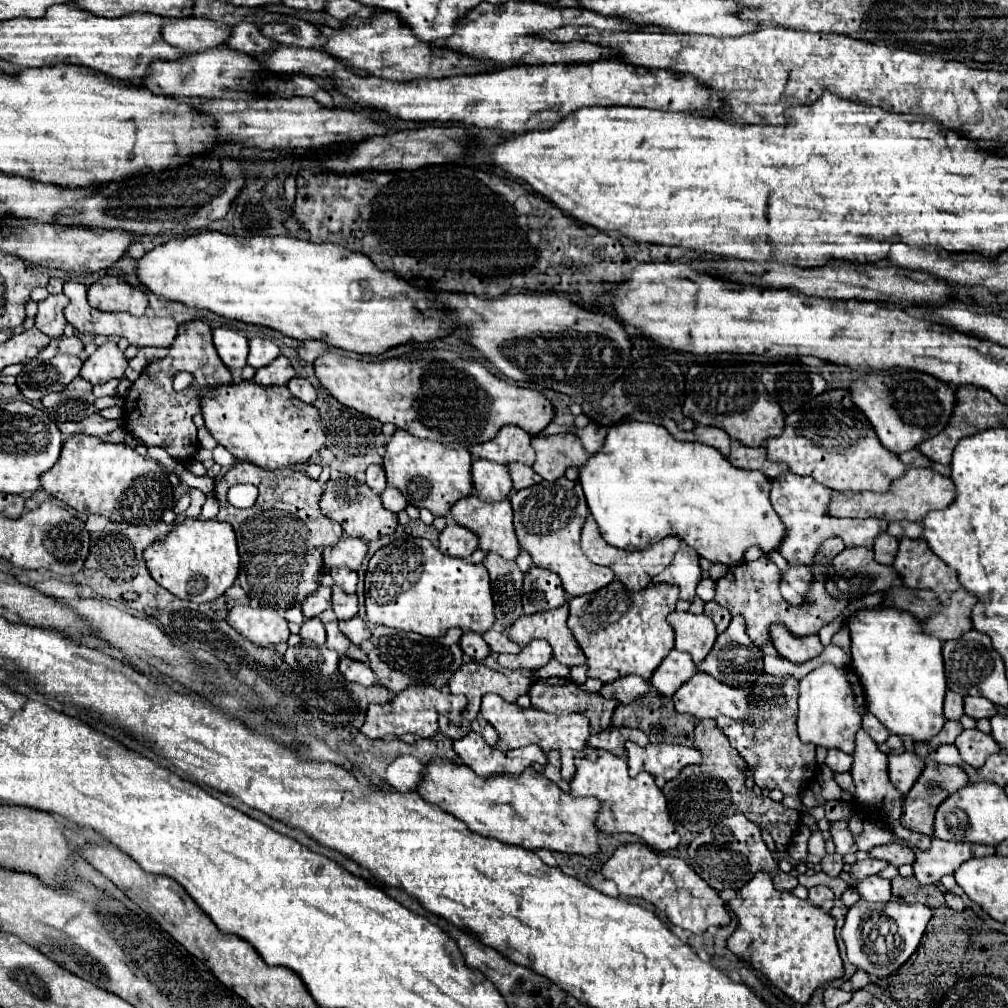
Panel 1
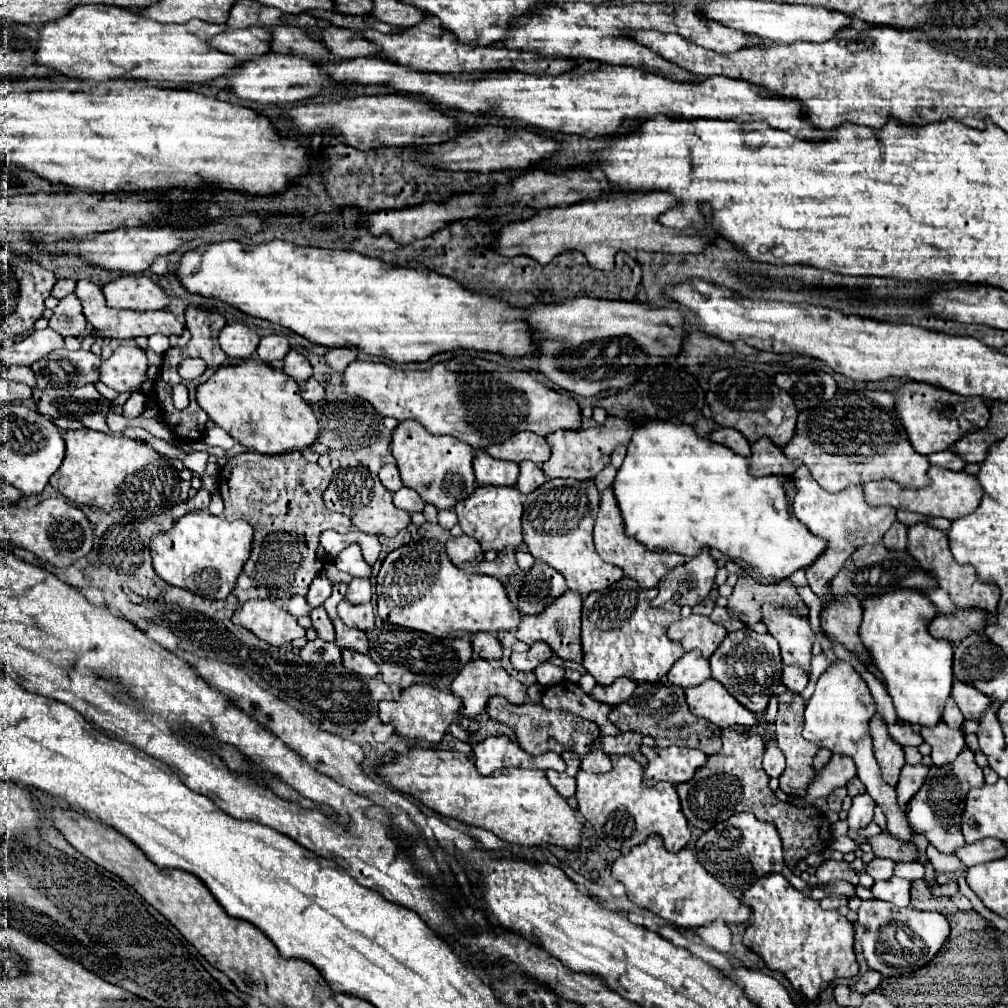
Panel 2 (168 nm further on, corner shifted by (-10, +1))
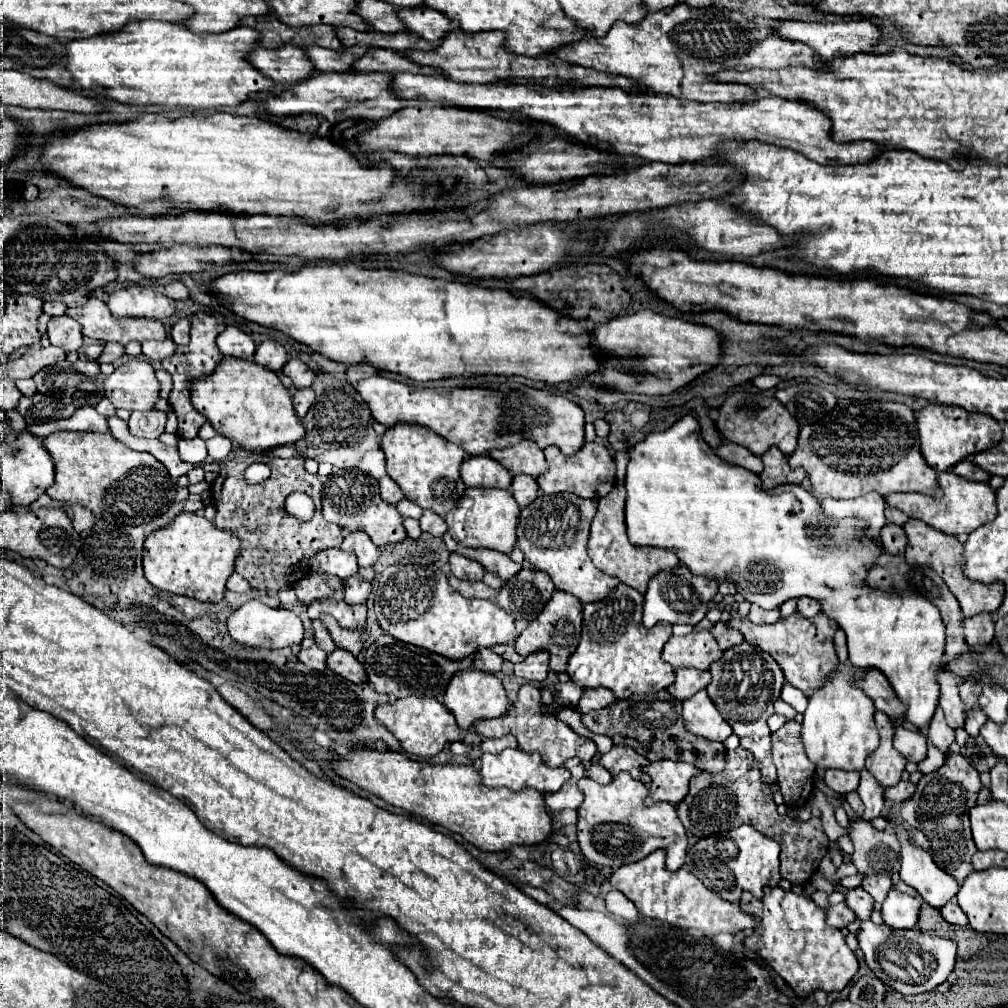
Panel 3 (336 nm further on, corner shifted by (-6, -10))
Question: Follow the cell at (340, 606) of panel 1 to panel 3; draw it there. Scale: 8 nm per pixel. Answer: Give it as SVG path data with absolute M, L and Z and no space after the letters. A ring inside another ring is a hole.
M352 574L344 580L344 602L348 604L364 604L368 600L368 594L372 590L372 584L368 580L362 580L358 574Z

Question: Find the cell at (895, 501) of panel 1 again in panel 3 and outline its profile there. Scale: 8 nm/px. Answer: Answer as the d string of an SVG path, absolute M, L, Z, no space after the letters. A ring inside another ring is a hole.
M940 472L938 482L940 482L940 488L944 490L942 498L932 498L926 494L894 494L894 496L886 496L884 500L888 502L888 506L900 508L904 514L908 514L908 518L918 518L944 534L960 534L960 532L970 534L982 524L988 524L996 518L998 514L996 492L990 488L990 484L972 482L952 472Z

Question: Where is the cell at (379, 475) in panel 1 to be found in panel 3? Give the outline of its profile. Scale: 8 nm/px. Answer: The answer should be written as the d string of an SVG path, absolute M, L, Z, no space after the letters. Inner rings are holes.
M384 476L380 480L380 496L388 504L398 504L404 498L404 494L400 492L400 486L390 476Z

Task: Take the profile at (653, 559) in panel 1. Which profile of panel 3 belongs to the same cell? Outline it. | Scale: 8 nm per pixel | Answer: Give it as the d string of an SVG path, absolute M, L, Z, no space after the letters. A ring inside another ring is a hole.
M618 476L612 492L606 494L604 498L600 498L598 512L596 512L596 516L592 520L592 528L590 528L588 556L592 558L596 568L606 572L608 576L616 576L620 582L624 582L624 584L632 586L634 590L638 590L640 594L644 594L646 586L648 586L648 578L658 574L660 570L674 568L678 564L678 558L670 550L630 544L626 526L624 526L624 504L626 504L626 490L624 490L622 476Z

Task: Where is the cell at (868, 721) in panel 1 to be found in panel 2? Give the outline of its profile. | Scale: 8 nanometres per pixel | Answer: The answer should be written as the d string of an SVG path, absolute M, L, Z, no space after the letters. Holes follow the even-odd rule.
M906 723L888 725L888 733L890 733L890 737L892 737L896 743L900 743L902 747L906 747L906 745L918 747L918 745L922 743L922 737L920 737L918 733L914 733L914 731L910 729L910 725L906 725Z

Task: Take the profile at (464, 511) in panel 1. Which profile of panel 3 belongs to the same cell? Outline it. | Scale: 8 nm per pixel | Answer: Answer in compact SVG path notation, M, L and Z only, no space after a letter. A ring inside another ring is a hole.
M466 488L464 496L458 500L456 508L450 510L444 520L448 532L460 546L468 548L490 548L510 554L516 544L516 524L519 522L520 508L508 490L500 488Z

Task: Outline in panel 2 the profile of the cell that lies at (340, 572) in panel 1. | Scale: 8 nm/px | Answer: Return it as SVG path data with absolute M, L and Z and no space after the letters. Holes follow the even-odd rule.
M350 545L346 547L336 559L334 559L334 565L344 571L344 573L350 573L352 577L362 577L362 579L370 579L370 565L366 565L360 549L356 545Z

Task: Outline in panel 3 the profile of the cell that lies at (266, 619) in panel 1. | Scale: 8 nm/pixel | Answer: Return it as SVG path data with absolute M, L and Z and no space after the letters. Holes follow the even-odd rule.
M248 600L244 602L240 608L236 608L230 616L228 616L228 632L230 636L246 646L254 646L254 648L286 648L286 646L294 646L302 642L302 622L300 618L284 608L270 608L260 600Z

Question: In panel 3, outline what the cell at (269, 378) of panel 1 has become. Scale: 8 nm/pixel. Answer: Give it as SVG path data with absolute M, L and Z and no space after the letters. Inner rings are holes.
M292 358L292 360L288 360L286 364L284 364L284 368L282 368L282 372L284 372L284 376L288 376L290 380L292 380L292 384L296 386L296 388L308 388L312 382L314 382L314 370L312 368L308 368L302 360L298 360L298 358Z

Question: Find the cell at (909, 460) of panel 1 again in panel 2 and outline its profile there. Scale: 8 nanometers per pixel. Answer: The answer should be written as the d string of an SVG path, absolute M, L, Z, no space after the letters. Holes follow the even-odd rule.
M952 449L930 453L928 461L930 461L930 465L938 465L938 467L944 467L944 469L950 469L950 471L962 471L964 465L966 465Z

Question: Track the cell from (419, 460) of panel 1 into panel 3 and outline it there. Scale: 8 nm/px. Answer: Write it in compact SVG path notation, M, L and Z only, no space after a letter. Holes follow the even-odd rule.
M420 424L390 426L382 434L380 448L386 452L388 476L396 480L406 498L414 500L422 508L430 508L436 514L444 516L456 506L458 498L466 490L466 484L460 478L460 464L464 462L466 452Z

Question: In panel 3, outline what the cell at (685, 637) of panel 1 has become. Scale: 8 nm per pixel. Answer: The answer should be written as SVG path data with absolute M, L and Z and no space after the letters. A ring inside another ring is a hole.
M708 630L692 632L686 636L672 636L662 652L662 660L672 664L674 668L698 668L708 670L712 662L722 658L722 650L718 648L714 636Z

